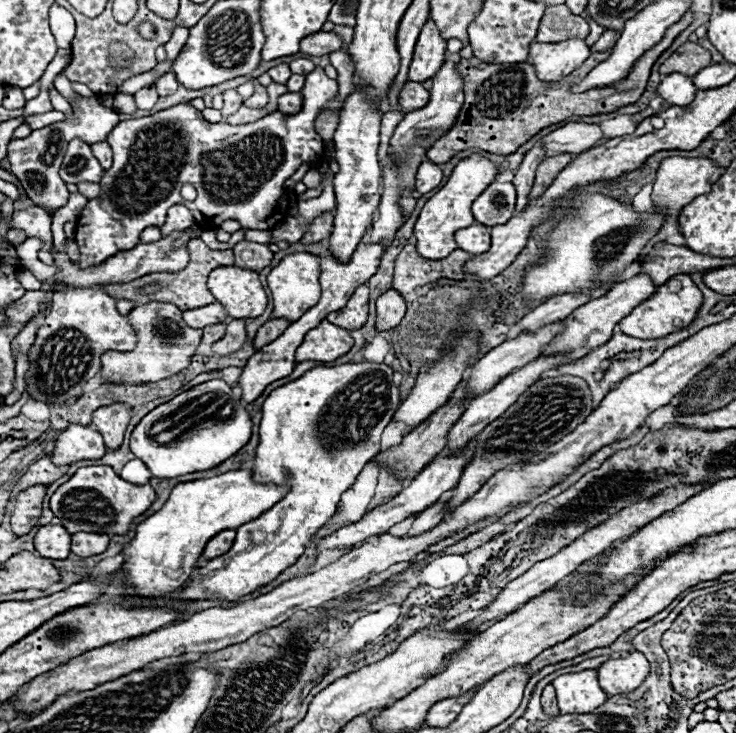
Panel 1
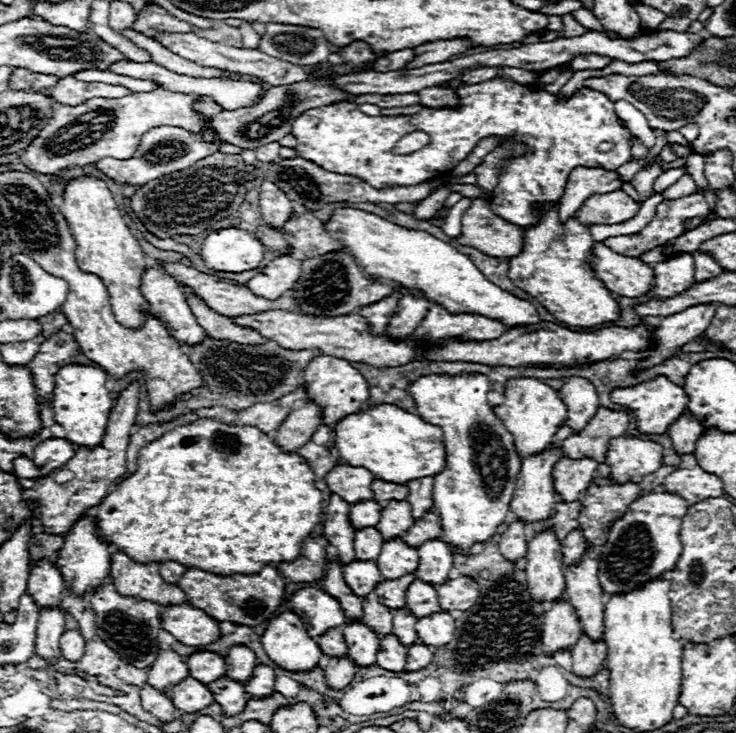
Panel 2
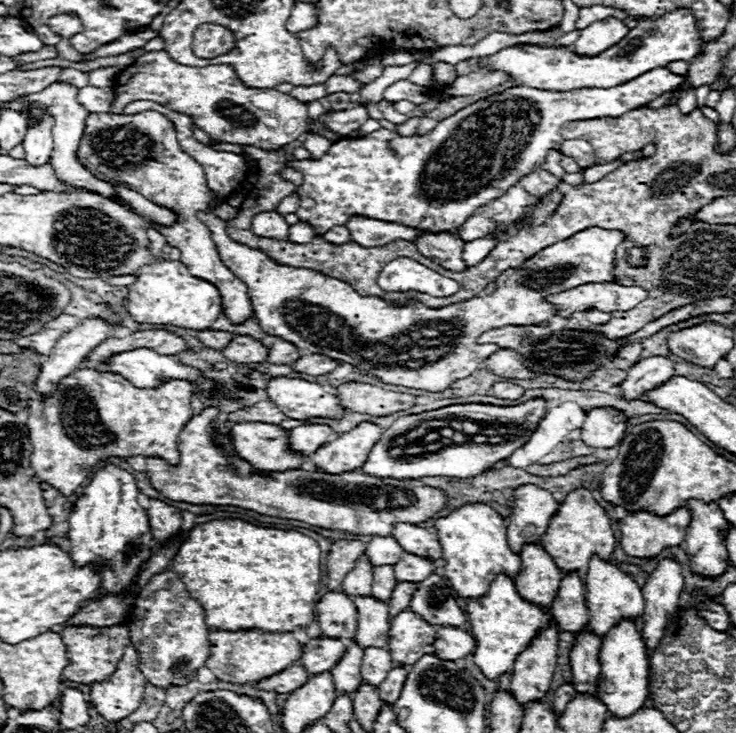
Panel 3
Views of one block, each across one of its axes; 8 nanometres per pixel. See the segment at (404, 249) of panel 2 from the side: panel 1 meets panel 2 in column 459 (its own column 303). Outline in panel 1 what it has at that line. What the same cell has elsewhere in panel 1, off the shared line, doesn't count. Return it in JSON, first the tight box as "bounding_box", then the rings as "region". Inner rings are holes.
{"bounding_box":[268,252,320,322],"region":[[[294,252],[280,260],[278,266],[272,268],[268,274],[268,288],[274,298],[274,312],[272,318],[288,318],[290,322],[298,320],[306,308],[312,308],[320,298],[320,256],[310,252]]]}

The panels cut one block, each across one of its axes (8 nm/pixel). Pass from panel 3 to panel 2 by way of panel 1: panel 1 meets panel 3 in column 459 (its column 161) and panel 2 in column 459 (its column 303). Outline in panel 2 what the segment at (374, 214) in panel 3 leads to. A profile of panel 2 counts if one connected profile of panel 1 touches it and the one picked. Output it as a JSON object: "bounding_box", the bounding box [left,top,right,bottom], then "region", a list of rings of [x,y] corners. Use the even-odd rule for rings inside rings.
{"bounding_box":[292,78,634,224],"region":[[[500,78],[488,80],[484,84],[462,86],[456,92],[460,96],[458,108],[440,108],[440,110],[424,108],[414,116],[366,116],[352,102],[336,102],[336,104],[306,110],[302,116],[298,116],[292,122],[292,136],[298,140],[296,152],[298,156],[306,160],[314,160],[314,164],[330,172],[358,176],[360,180],[366,180],[366,184],[374,184],[374,188],[386,188],[386,186],[416,186],[440,177],[442,173],[453,170],[472,152],[472,148],[480,140],[488,136],[500,136],[504,138],[504,142],[520,142],[520,144],[526,144],[528,148],[526,154],[512,158],[502,168],[498,184],[490,198],[492,212],[514,224],[538,224],[542,216],[552,208],[552,204],[558,204],[564,192],[566,180],[574,168],[586,166],[586,168],[602,168],[602,170],[616,172],[622,164],[630,162],[630,148],[632,148],[634,134],[618,120],[618,116],[614,114],[612,102],[602,92],[580,88],[570,100],[556,102],[556,96],[552,96],[546,90],[514,84],[510,80],[500,80]],[[414,130],[426,132],[430,136],[430,144],[412,154],[394,154],[392,152],[394,144],[402,136]],[[602,142],[614,142],[616,146],[608,152],[600,152],[598,146]]]}

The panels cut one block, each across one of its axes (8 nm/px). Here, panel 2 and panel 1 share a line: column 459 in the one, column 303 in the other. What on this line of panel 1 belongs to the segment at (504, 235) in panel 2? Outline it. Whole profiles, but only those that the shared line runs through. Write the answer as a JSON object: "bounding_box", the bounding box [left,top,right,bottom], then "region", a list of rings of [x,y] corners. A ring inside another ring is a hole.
{"bounding_box":[300,212,334,244],"region":[[[322,212],[320,216],[314,218],[312,226],[308,228],[308,232],[304,234],[304,238],[300,242],[312,244],[312,242],[320,242],[320,240],[328,238],[332,232],[332,222],[334,222],[334,212]]]}

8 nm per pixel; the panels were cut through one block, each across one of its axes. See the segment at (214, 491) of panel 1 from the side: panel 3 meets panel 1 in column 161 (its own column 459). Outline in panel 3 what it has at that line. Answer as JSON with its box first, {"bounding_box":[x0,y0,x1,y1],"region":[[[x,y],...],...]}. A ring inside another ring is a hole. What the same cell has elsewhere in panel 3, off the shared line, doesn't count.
{"bounding_box":[436,504,520,598],"region":[[[470,504],[454,510],[452,514],[438,518],[436,534],[442,544],[442,558],[446,568],[446,578],[460,598],[480,598],[486,596],[492,580],[498,574],[506,574],[516,580],[520,572],[520,556],[514,554],[506,540],[504,518],[484,504]]]}

